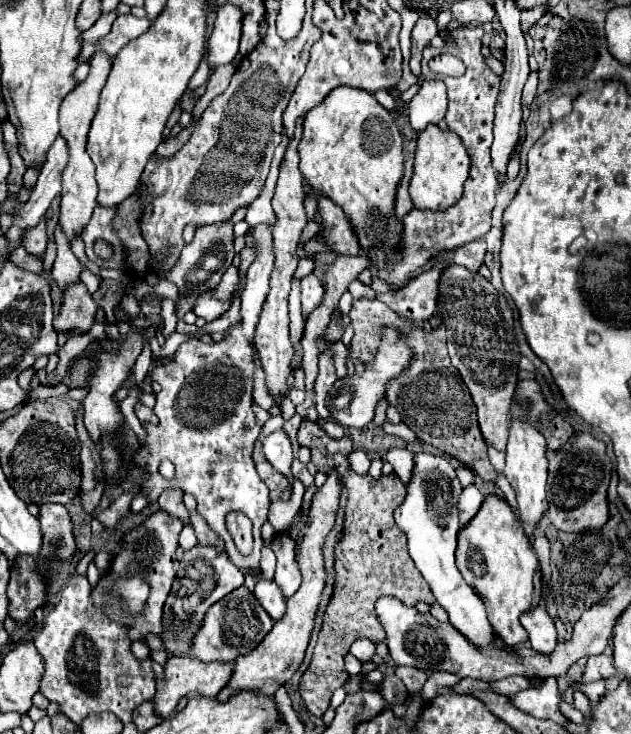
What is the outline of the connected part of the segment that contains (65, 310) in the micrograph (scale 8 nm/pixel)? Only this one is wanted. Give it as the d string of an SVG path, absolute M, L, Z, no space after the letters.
M82 283L72 285L64 291L62 311L60 317L54 319L54 327L56 331L88 331L92 327L96 309L98 307L94 305L86 287Z

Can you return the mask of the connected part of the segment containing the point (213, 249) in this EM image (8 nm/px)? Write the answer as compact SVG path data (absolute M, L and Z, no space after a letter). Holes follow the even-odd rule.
M214 223L214 225L202 225L196 229L196 235L190 245L184 247L178 263L170 269L170 275L166 273L166 279L180 287L180 295L176 299L176 317L182 319L188 311L192 311L196 297L202 295L204 291L210 291L220 283L220 277L224 271L232 265L234 259L234 235L232 235L232 223ZM186 283L188 287L196 287L196 291L186 293Z

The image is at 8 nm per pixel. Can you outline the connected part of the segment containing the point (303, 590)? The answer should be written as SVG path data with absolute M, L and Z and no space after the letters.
M332 471L332 473L328 473L324 487L320 487L314 493L310 513L308 513L308 523L302 531L302 537L296 543L296 563L298 563L300 573L302 573L302 585L286 601L288 607L286 607L284 617L274 623L272 631L264 637L264 641L252 653L240 655L240 659L234 661L232 677L230 677L228 685L216 697L220 703L226 701L236 691L256 691L256 693L264 693L264 695L274 695L282 685L286 685L286 681L302 665L302 659L304 659L304 653L306 653L306 647L310 641L310 631L314 627L314 613L318 609L320 595L322 595L324 581L326 581L322 543L334 525L338 505L340 505L340 481L338 481L336 471Z

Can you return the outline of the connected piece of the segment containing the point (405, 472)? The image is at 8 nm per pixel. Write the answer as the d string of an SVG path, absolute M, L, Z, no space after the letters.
M390 447L384 455L384 459L394 467L394 473L404 481L404 485L410 481L412 477L412 467L414 467L414 461L412 461L412 451L408 449L402 449L402 447Z

